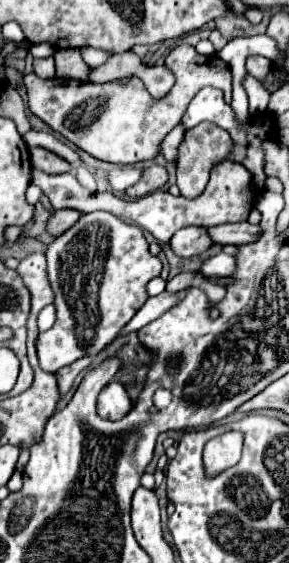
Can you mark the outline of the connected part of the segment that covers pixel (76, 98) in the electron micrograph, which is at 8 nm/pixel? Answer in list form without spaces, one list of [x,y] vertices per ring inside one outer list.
[[[179,44],[165,58],[165,66],[173,72],[175,86],[163,98],[153,98],[139,78],[131,78],[125,84],[91,84],[57,78],[43,80],[37,74],[27,74],[23,78],[29,96],[27,104],[29,110],[55,132],[103,162],[147,162],[157,156],[157,140],[161,146],[163,138],[179,124],[189,102],[203,86],[221,88],[225,92],[225,102],[231,102],[231,70],[217,54],[199,56],[193,46]]]

